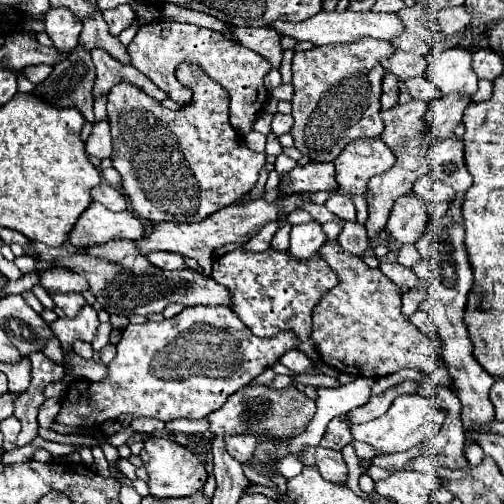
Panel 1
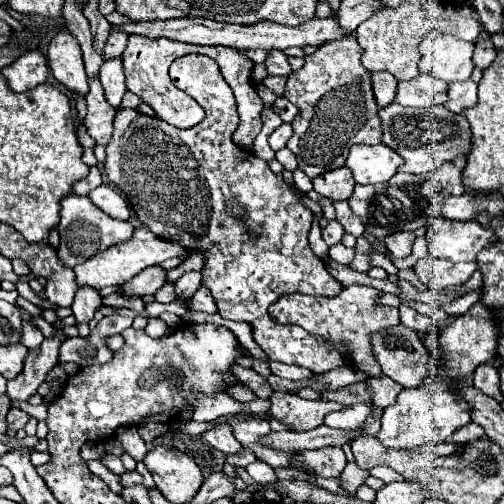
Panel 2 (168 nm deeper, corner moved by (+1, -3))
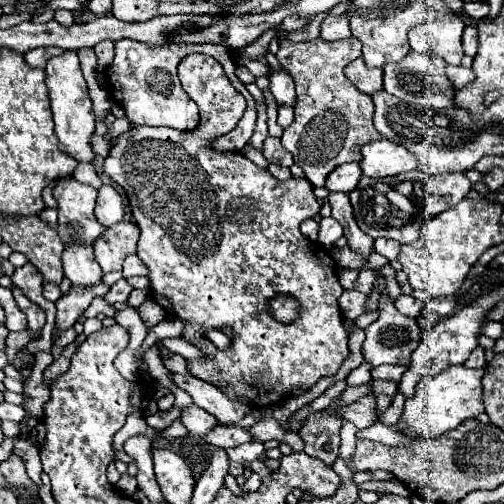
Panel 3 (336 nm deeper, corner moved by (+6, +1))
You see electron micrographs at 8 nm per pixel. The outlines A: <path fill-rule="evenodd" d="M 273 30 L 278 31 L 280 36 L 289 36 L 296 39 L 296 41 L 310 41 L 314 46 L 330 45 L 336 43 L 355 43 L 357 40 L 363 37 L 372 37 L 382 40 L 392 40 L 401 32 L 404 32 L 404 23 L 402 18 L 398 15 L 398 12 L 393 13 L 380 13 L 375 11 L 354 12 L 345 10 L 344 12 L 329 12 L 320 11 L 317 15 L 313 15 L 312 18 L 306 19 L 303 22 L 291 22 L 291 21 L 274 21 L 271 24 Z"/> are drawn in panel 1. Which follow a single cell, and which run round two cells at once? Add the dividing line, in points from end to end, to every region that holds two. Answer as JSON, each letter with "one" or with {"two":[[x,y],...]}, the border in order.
{"A":"one"}

